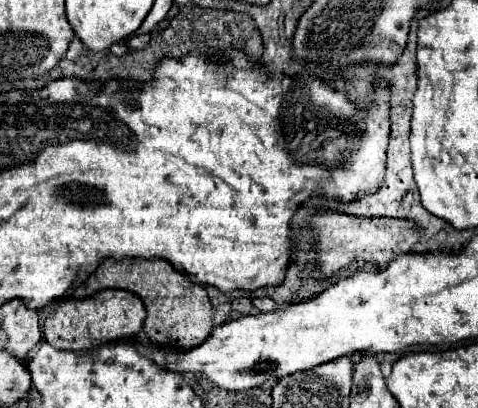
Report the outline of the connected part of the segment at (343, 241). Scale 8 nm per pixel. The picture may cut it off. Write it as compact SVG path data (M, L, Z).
M333 211L313 215L313 227L319 239L315 255L319 259L319 269L325 275L337 273L339 269L347 267L351 259L357 257L373 263L379 271L383 271L397 255L411 251L421 237L421 229L413 227L413 223L409 223L407 219L361 219Z

